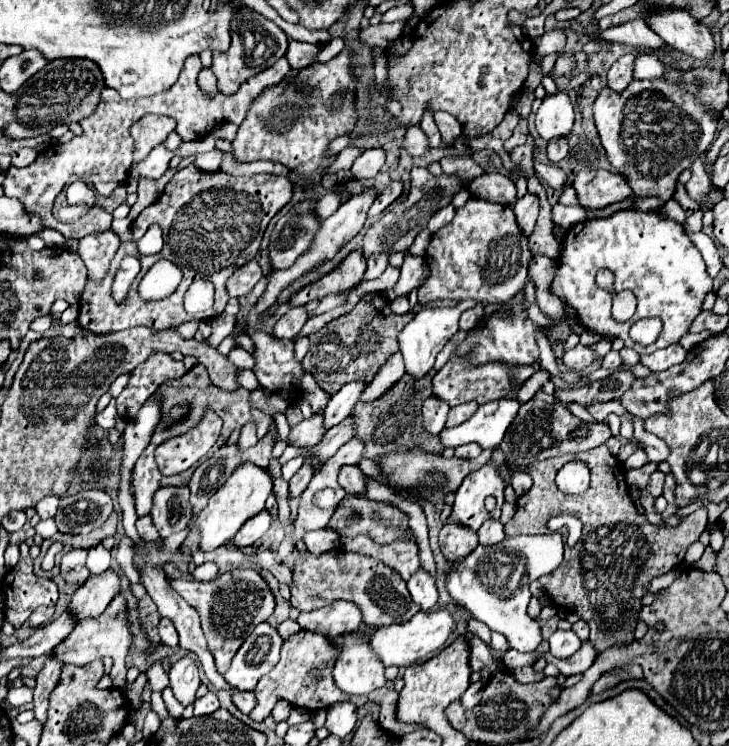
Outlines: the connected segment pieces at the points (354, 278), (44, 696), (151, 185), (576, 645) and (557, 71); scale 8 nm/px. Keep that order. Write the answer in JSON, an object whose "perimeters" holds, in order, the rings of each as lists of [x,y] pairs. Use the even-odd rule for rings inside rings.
{"perimeters":[[[[354,251],[350,253],[332,273],[328,273],[326,277],[322,277],[320,281],[304,287],[302,291],[298,291],[292,299],[290,299],[290,307],[294,305],[306,305],[310,301],[318,301],[318,299],[324,299],[326,295],[340,295],[340,293],[346,293],[350,289],[354,289],[362,275],[366,271],[366,259]]],[[[46,657],[44,669],[36,677],[36,689],[34,689],[34,719],[40,721],[40,725],[46,723],[48,719],[48,695],[58,683],[58,675],[64,663],[58,663],[56,659]]],[[[192,157],[184,158],[177,168],[169,168],[160,179],[140,179],[140,185],[137,188],[137,201],[130,209],[128,219],[134,221],[142,209],[146,209],[148,205],[152,205],[160,195],[162,195],[166,184],[172,179],[177,171],[190,165]]],[[[554,631],[550,635],[548,643],[550,643],[550,653],[556,659],[572,657],[582,645],[582,641],[578,639],[578,635],[574,635],[574,631]]],[[[564,55],[564,57],[557,59],[557,63],[552,70],[552,74],[554,76],[563,76],[566,75],[566,73],[570,73],[574,67],[576,67],[574,57],[572,57],[572,55]]]]}

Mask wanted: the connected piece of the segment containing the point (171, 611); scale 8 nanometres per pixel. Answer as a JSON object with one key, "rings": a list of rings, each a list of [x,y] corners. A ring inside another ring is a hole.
{"rings":[[[184,529],[182,533],[178,533],[178,535],[172,535],[172,537],[166,537],[164,541],[160,541],[160,549],[158,549],[158,551],[138,551],[136,543],[132,543],[132,551],[134,551],[134,559],[132,559],[132,563],[134,563],[136,571],[140,573],[140,583],[146,587],[148,595],[150,595],[150,597],[154,599],[154,603],[158,605],[158,613],[160,613],[162,617],[168,617],[168,619],[174,621],[174,625],[176,625],[176,629],[178,629],[178,635],[180,635],[180,643],[178,643],[178,645],[180,645],[182,649],[194,653],[194,655],[198,657],[198,661],[202,663],[202,669],[204,669],[208,681],[210,681],[216,689],[232,691],[230,685],[224,681],[224,677],[216,671],[214,657],[212,657],[212,653],[208,651],[208,645],[206,645],[204,633],[202,633],[202,629],[200,629],[198,613],[196,613],[190,605],[186,605],[186,603],[184,603],[184,601],[172,591],[172,587],[168,585],[168,581],[166,581],[166,577],[164,577],[164,565],[170,563],[170,555],[172,555],[174,551],[178,551],[178,547],[180,547],[180,543],[182,543],[184,539],[186,539],[186,529]]]}

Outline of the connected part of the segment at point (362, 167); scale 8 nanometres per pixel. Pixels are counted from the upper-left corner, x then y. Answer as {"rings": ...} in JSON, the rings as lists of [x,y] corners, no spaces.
{"rings":[[[368,149],[354,161],[350,171],[356,179],[372,179],[380,173],[382,165],[384,165],[384,149]]]}

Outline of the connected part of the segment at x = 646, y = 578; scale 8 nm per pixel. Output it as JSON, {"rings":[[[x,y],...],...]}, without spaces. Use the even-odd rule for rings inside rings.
{"rings":[[[606,445],[586,453],[562,455],[534,463],[528,471],[534,485],[518,499],[516,515],[504,525],[506,537],[548,533],[548,519],[560,513],[578,517],[584,523],[582,539],[574,549],[566,547],[560,567],[550,575],[544,575],[540,583],[558,609],[576,613],[590,625],[590,641],[598,653],[612,645],[634,641],[634,625],[642,609],[640,599],[646,595],[648,583],[682,565],[686,549],[698,541],[706,529],[706,507],[698,507],[674,527],[652,525],[642,513],[638,513],[624,481],[622,465],[614,455],[610,455]],[[568,461],[584,461],[592,471],[592,483],[580,495],[568,495],[556,487],[554,477]]]}

